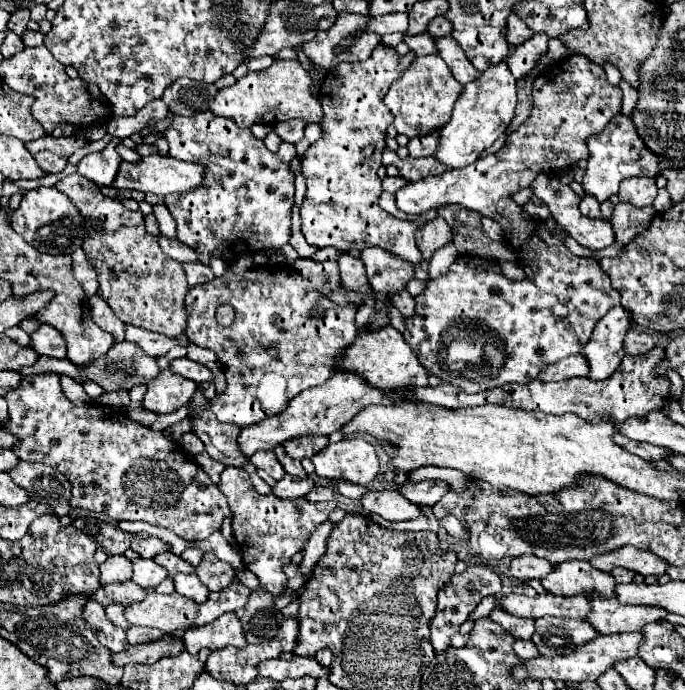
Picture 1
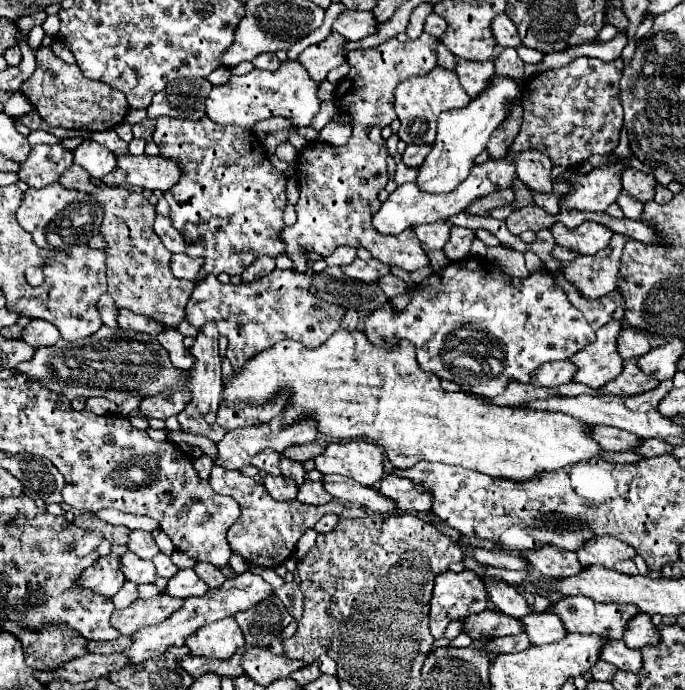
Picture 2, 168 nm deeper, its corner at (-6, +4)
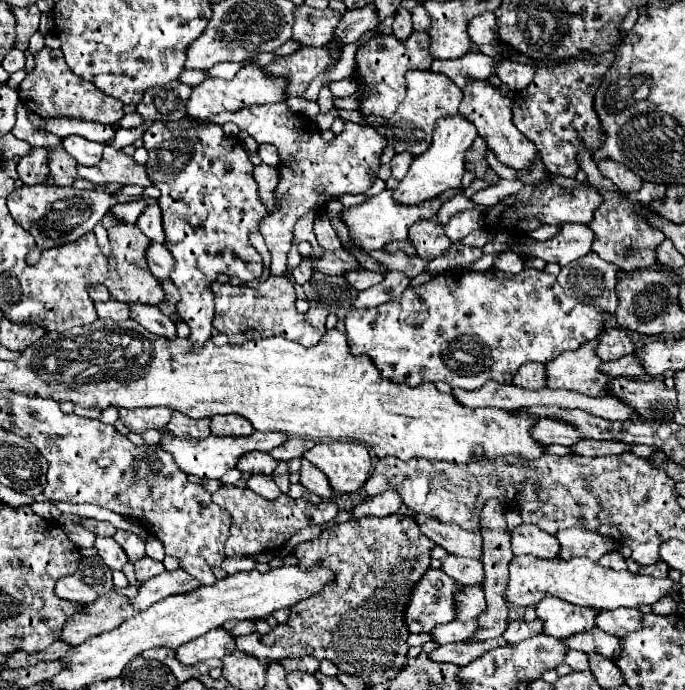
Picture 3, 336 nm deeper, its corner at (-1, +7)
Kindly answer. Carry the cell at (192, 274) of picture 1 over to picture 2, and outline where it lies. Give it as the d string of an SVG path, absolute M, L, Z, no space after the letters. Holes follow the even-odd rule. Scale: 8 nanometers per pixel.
M174 254L172 256L172 274L178 278L188 278L196 282L196 274L200 272L200 262L190 258L188 254Z

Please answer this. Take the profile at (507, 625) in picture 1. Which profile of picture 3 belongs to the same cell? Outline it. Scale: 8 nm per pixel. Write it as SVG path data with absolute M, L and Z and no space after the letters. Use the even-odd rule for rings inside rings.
M451 621L443 627L435 627L435 631L431 631L431 641L437 645L445 645L445 643L457 643L457 641L465 641L473 635L473 631L477 629L477 621Z

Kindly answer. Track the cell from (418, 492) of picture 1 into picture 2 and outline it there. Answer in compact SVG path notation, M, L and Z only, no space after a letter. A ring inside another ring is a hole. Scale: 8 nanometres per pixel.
M386 474L380 484L380 492L392 500L400 510L414 510L414 512L428 512L432 508L432 494L428 490L420 490L414 482L400 478L396 474Z

